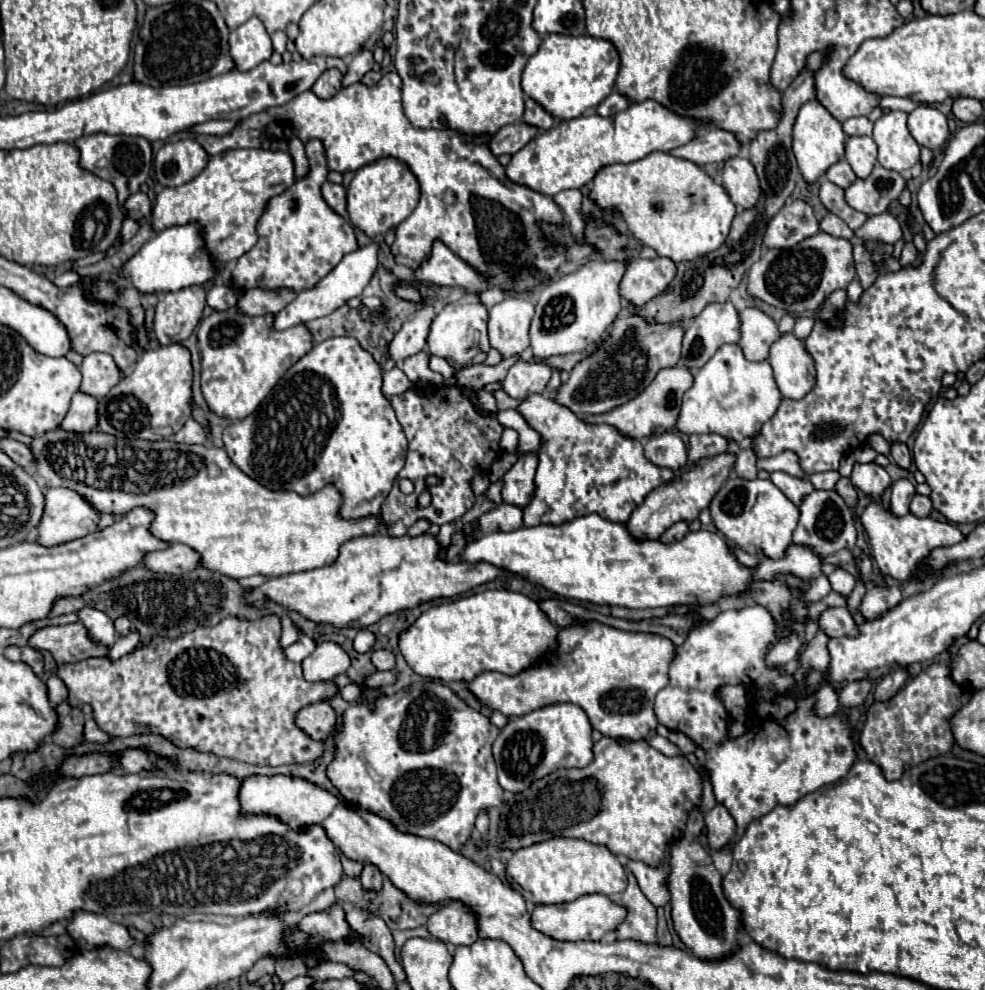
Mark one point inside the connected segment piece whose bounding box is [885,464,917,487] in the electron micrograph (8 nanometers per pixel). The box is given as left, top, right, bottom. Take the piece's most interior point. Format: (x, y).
(895, 472)

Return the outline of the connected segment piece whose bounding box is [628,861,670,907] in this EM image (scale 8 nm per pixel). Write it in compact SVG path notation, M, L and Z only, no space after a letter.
M630 861L630 871L636 875L638 885L642 887L642 893L652 901L654 907L664 907L668 903L668 889L666 889L666 877L668 877L668 863L664 867L648 867L640 861Z

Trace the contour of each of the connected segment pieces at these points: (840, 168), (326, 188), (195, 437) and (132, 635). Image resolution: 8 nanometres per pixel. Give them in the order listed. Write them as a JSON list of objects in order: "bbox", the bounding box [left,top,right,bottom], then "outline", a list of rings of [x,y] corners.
[{"bbox":[826,159,856,189],"outline":[[[840,159],[838,163],[834,163],[834,165],[826,171],[826,179],[832,181],[832,183],[836,183],[838,187],[846,189],[846,187],[856,179],[856,175],[854,175],[852,167],[850,167],[844,159]]]},{"bbox":[320,183,348,217],"outline":[[[324,183],[322,189],[320,189],[324,201],[342,217],[348,217],[348,211],[346,211],[346,189],[342,185],[336,185],[336,183]]]},{"bbox":[174,417,208,443],"outline":[[[190,417],[186,421],[186,425],[174,435],[174,439],[176,439],[176,443],[206,443],[208,433],[196,419]]]},{"bbox":[108,631,140,661],"outline":[[[130,631],[128,635],[124,635],[124,637],[118,637],[118,639],[116,639],[116,643],[110,647],[108,657],[110,657],[112,661],[116,661],[116,659],[120,659],[120,657],[128,655],[130,651],[134,651],[138,643],[140,643],[140,633],[138,633],[138,631]]]}]

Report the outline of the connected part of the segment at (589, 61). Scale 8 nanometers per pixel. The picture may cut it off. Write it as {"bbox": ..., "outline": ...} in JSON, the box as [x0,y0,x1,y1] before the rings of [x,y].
{"bbox":[522,35,620,119],"outline":[[[546,35],[538,53],[532,55],[522,73],[522,89],[538,101],[552,117],[574,119],[588,109],[596,109],[614,89],[620,69],[620,55],[606,39],[590,35]]]}

